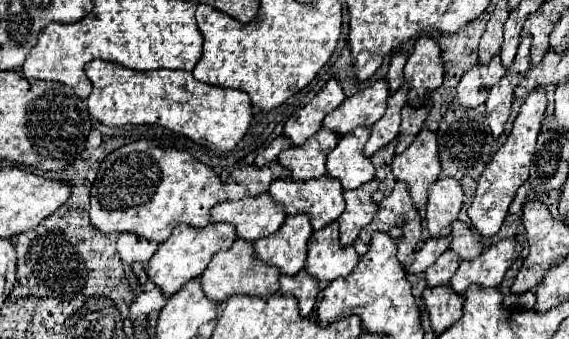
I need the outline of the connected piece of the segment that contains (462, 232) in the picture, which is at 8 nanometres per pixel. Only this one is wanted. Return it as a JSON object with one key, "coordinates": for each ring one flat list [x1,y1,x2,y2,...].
{"coordinates":[[454,221,452,223,452,243,450,249,460,257,460,259,474,259,482,253,482,243,480,237,476,235,476,231,462,223,462,221]]}

